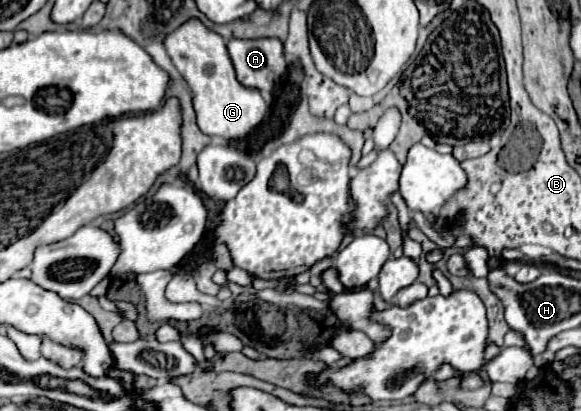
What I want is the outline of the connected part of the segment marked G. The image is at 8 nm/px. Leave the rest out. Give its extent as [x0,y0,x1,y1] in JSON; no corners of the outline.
[163,19,269,141]

